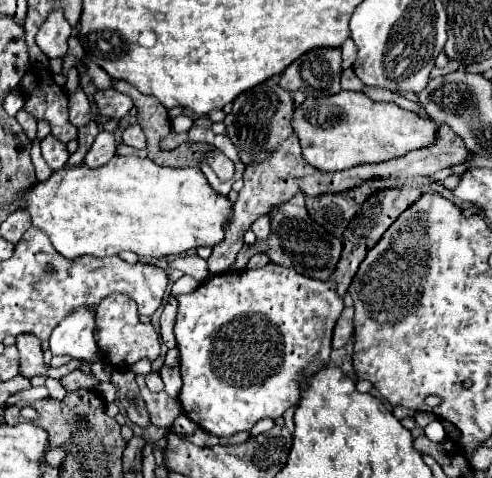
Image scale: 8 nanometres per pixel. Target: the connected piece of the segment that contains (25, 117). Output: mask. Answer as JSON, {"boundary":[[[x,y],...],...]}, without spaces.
{"boundary":[[[21,109],[21,111],[15,115],[15,119],[19,121],[19,125],[21,125],[23,131],[27,133],[27,137],[29,137],[29,139],[35,139],[35,133],[37,133],[37,119],[35,119],[31,113],[27,113],[25,109]]]}

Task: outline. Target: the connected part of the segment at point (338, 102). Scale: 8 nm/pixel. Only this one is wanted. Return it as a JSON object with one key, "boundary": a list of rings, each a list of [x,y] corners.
{"boundary":[[[341,91],[337,95],[327,95],[321,99],[309,99],[307,103],[309,103],[307,107],[303,103],[301,107],[295,109],[291,127],[293,127],[293,133],[301,141],[303,157],[319,171],[341,171],[341,169],[349,169],[361,163],[381,163],[381,161],[401,157],[411,149],[427,147],[433,141],[435,131],[437,131],[437,125],[433,121],[421,119],[415,113],[401,109],[397,103],[373,101],[365,93],[359,93],[359,91]]]}

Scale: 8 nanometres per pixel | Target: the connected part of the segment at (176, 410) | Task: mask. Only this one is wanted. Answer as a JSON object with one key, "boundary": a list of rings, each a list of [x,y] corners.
{"boundary":[[[137,375],[137,383],[141,389],[141,397],[147,403],[149,415],[151,415],[151,423],[157,427],[171,427],[173,421],[177,419],[177,415],[181,415],[181,405],[177,399],[169,397],[169,395],[155,395],[145,387],[145,375]]]}

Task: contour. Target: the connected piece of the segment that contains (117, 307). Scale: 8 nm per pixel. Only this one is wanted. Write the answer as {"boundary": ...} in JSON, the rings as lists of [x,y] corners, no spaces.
{"boundary":[[[112,294],[105,297],[97,307],[97,329],[99,329],[99,351],[105,361],[115,367],[129,367],[135,361],[147,357],[159,357],[159,335],[155,333],[151,323],[141,323],[137,315],[137,305],[130,297],[123,294]]]}

